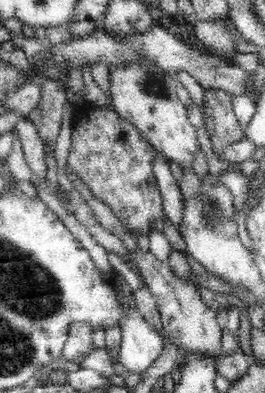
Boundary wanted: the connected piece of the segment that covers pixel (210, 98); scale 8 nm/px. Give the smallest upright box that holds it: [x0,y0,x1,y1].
[203,90,244,155]

